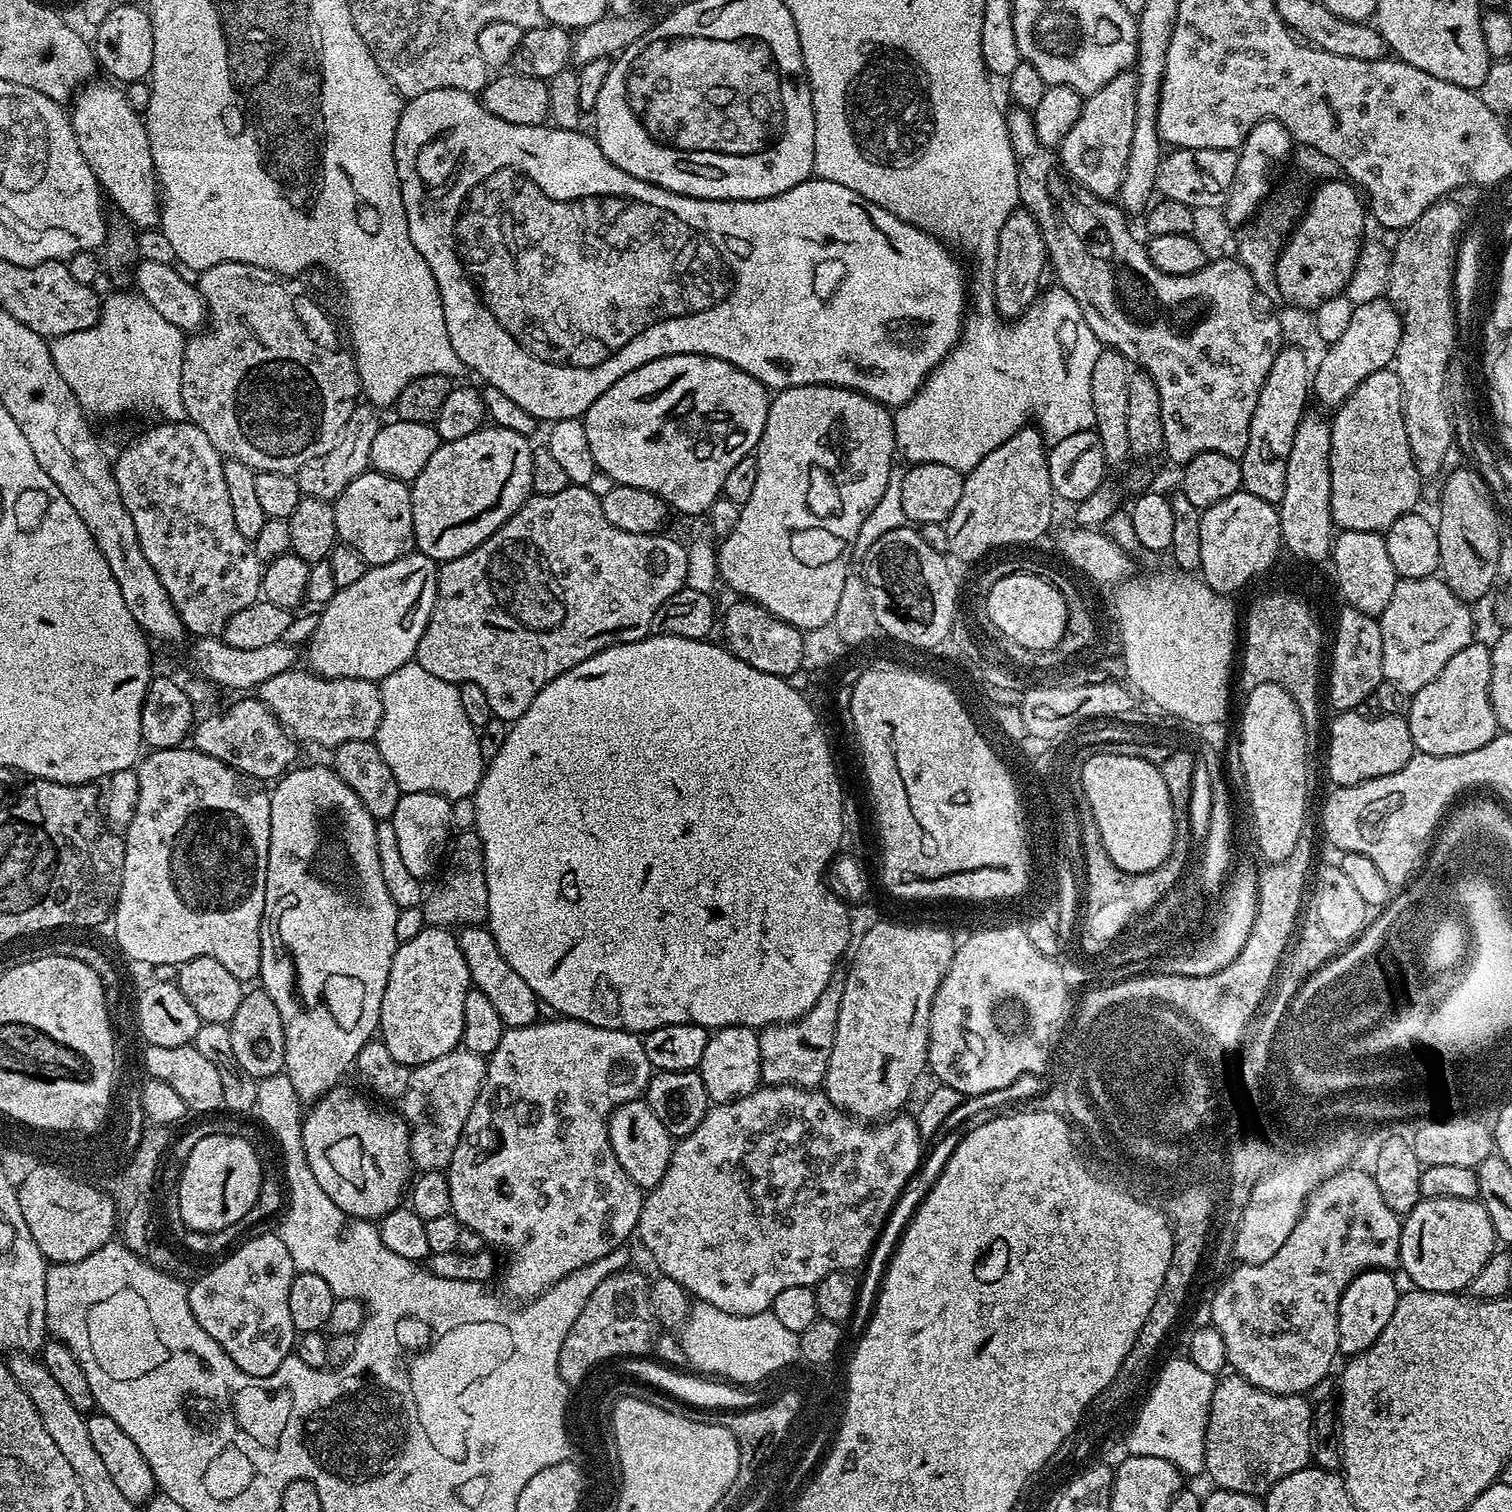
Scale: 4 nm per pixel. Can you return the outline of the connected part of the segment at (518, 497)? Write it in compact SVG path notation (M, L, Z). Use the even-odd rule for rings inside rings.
M485 426L474 434L466 434L466 438L441 443L440 448L430 454L430 462L422 466L422 474L418 474L410 484L415 547L418 551L437 562L462 558L462 554L470 554L470 550L482 546L490 534L498 531L533 495L532 442L529 437L514 430Z

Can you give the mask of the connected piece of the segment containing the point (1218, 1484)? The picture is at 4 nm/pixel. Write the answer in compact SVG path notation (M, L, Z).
M1235 1374L1217 1379L1216 1389L1210 1398L1208 1425L1204 1439L1204 1472L1213 1480L1212 1484L1217 1489L1259 1497L1267 1493L1268 1489L1282 1478L1309 1467L1311 1460L1308 1459L1312 1456L1314 1408L1304 1400L1307 1399L1303 1395L1279 1396L1267 1392Z

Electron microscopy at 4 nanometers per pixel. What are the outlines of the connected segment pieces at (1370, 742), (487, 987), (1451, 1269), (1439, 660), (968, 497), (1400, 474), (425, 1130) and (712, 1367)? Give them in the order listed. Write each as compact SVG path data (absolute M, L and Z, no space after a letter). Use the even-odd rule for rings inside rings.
M1359 711L1339 713L1328 732L1328 776L1336 786L1357 784L1402 770L1413 754L1407 719L1403 716L1359 716Z
M461 927L458 939L462 954L466 958L466 966L470 970L472 984L490 998L494 1010L498 1010L498 1018L502 1018L504 1027L521 1028L537 1023L538 1017L541 1015L541 1013L539 1014L540 1008L542 1009L541 1001L534 994L534 990L530 990L530 986L526 986L526 981L518 975L518 970L514 970L514 966L510 966L510 962L506 962L506 958L502 958L487 927Z
M1435 1196L1419 1200L1400 1225L1399 1267L1416 1288L1427 1292L1463 1293L1497 1251L1496 1231L1479 1199Z
M1439 575L1426 578L1400 578L1390 604L1378 617L1382 630L1382 670L1384 679L1409 694L1426 686L1462 650L1473 643L1472 612L1456 597Z
M1025 426L1017 430L1002 446L990 450L976 468L971 469L964 477L962 498L958 498L958 506L950 514L946 522L951 531L952 549L960 557L974 557L988 545L1001 544L1004 541L1028 540L1048 523L1047 513L1054 505L1054 493L1048 469L1048 452L1046 441L1040 435L1039 428Z
M1386 367L1367 376L1367 378L1346 397L1344 403L1335 409L1333 416L1336 417L1331 417L1330 420L1332 426L1332 481L1330 482L1330 494L1326 497L1326 504L1328 504L1329 508L1327 508L1327 511L1330 513L1333 525L1335 525L1337 529L1383 533L1398 517L1405 516L1417 507L1416 503L1420 500L1420 483L1422 483L1420 471L1416 469L1416 463L1410 454L1410 442L1406 438L1406 426L1404 425L1404 391L1398 382L1395 371L1393 371L1391 367Z
M462 1046L450 1054L442 1054L442 1058L434 1058L434 1062L412 1068L410 1082L398 1101L398 1112L408 1124L412 1163L420 1172L447 1169L460 1141L464 1120L484 1085L487 1069L485 1057L468 1052Z
M693 1303L687 1320L678 1328L678 1343L685 1361L692 1363L697 1373L711 1374L740 1386L756 1386L759 1380L800 1360L799 1335L782 1326L772 1310L739 1316L726 1314L718 1306Z

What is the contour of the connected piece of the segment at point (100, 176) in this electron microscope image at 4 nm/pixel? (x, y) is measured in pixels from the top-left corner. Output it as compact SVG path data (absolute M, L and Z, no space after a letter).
M96 83L81 87L71 105L73 108L70 108L78 146L84 144L82 158L86 158L86 162L92 160L90 170L94 170L105 197L116 203L113 204L115 211L126 214L137 229L155 229L160 223L162 193L156 179L154 158L150 154L148 127L141 113L130 110L130 102L115 83Z

